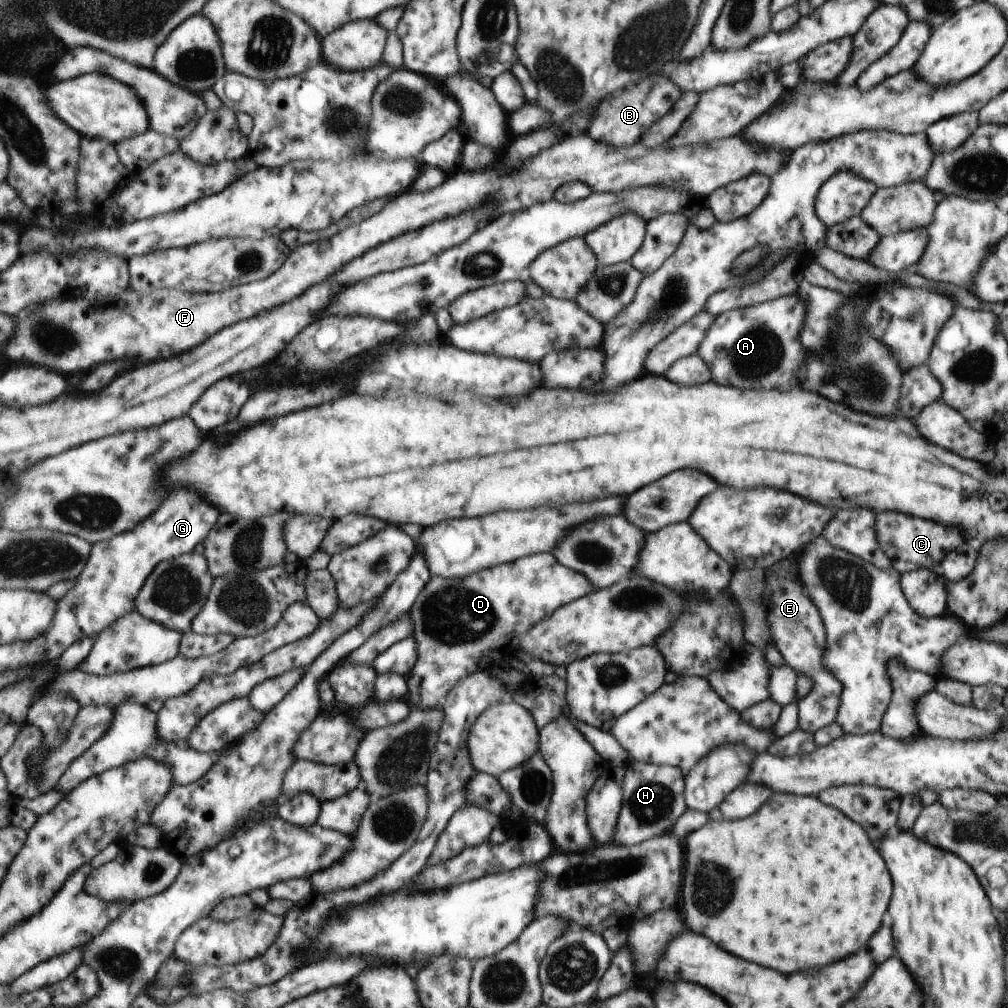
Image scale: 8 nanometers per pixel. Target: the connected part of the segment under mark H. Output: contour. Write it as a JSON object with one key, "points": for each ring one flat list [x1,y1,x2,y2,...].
{"points":[[628,758,622,767,621,785,624,802,614,830,615,845,633,846,645,842,647,838,667,833,685,810,683,776,677,767]]}

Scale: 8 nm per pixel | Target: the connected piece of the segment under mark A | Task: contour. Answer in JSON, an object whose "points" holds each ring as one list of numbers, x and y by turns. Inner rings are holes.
{"points":[[785,295,714,317,695,354,709,366,711,380,735,388,789,390,797,384,793,370,805,366,807,349,799,340,807,304,797,295]]}

